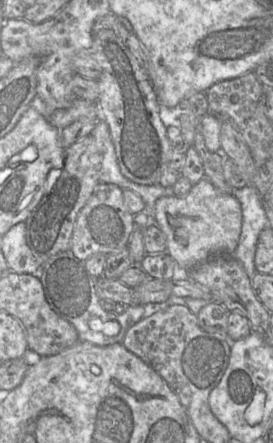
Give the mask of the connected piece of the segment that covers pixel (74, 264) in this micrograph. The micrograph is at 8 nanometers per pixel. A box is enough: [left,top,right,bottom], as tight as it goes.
[32,250,145,346]

